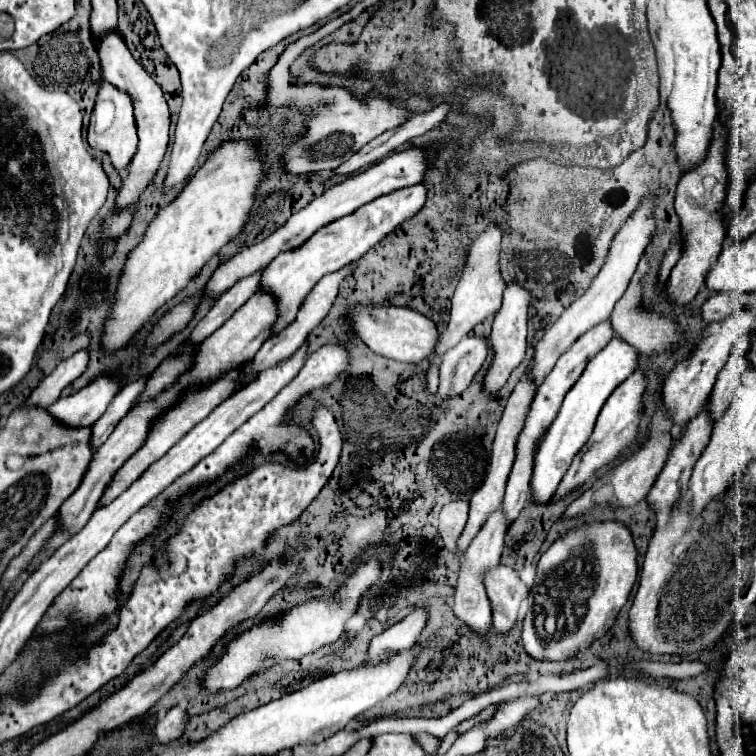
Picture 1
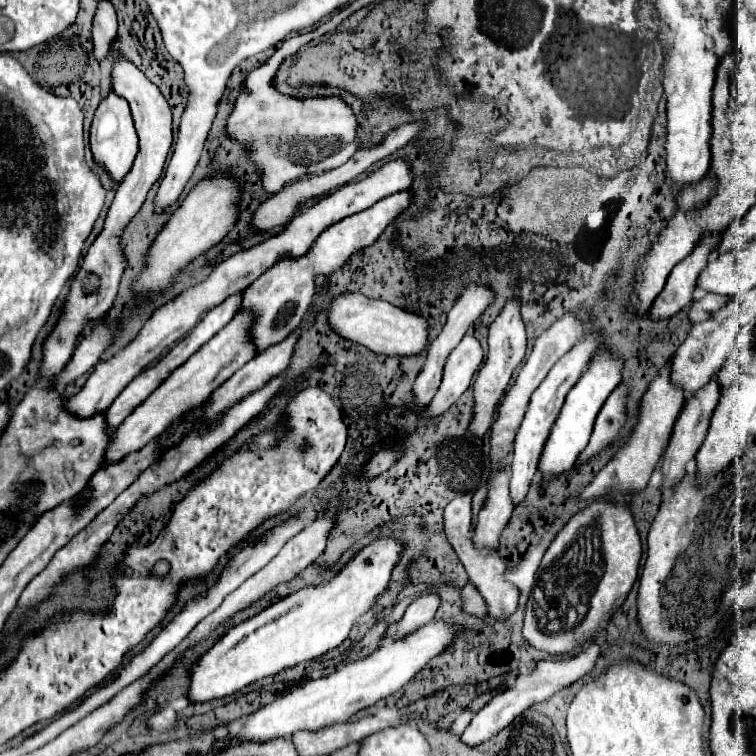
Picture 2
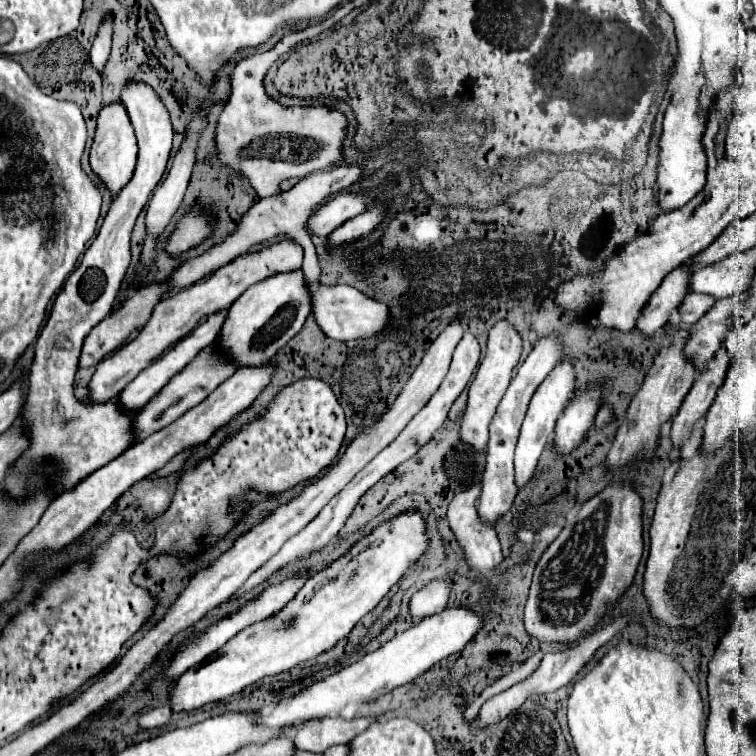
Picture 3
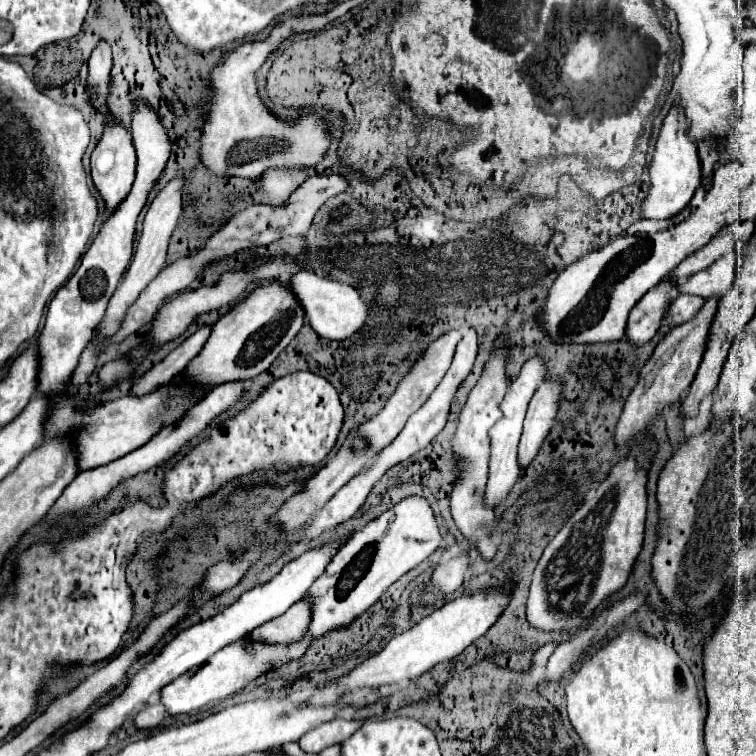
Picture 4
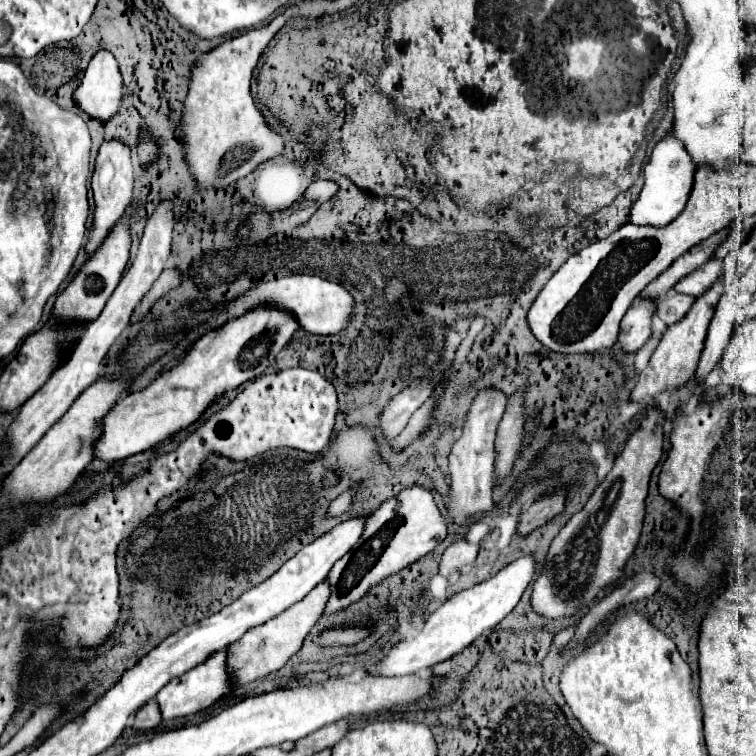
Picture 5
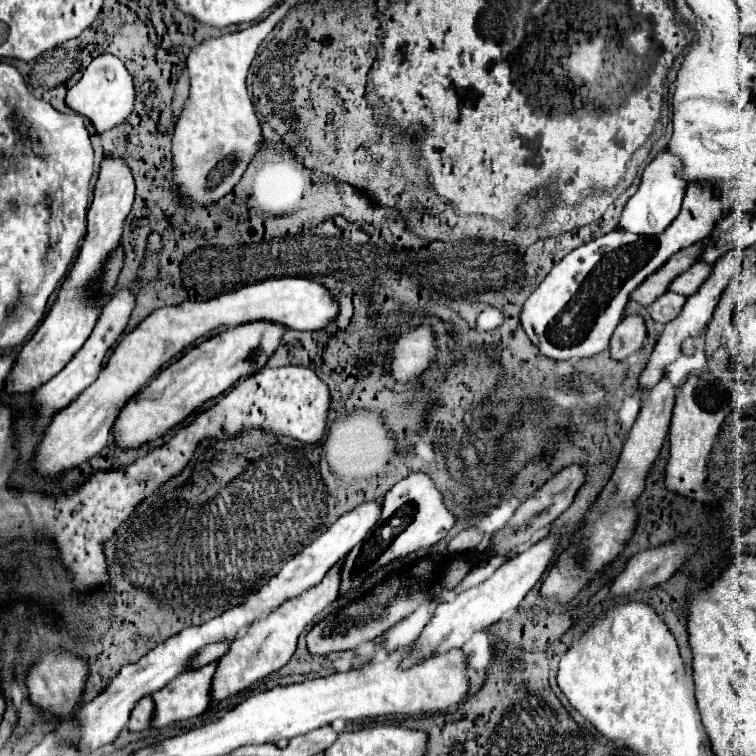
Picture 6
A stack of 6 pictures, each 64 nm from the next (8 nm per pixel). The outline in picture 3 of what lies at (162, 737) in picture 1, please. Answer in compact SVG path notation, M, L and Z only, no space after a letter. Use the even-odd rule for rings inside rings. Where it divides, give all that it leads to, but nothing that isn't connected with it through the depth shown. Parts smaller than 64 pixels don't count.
M162 706L162 708L154 708L154 710L148 710L146 714L142 714L138 724L142 728L162 728L164 724L170 722L170 718L172 718L172 708Z

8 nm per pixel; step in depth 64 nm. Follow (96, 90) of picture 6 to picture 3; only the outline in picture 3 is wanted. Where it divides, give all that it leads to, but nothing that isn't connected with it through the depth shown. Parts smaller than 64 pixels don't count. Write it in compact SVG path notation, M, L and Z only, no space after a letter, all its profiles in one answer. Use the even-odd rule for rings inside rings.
M104 16L102 18L102 26L98 28L98 34L96 34L96 40L92 44L92 50L90 50L90 62L92 66L102 72L106 60L108 60L108 54L110 54L110 42L112 42L112 16Z

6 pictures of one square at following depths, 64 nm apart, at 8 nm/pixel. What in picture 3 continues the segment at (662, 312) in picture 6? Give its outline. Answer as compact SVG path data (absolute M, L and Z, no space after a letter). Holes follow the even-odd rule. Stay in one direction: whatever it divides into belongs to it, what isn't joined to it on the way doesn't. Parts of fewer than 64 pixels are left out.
M690 292L690 294L684 298L682 308L678 308L678 312L680 312L680 322L682 322L684 326L692 326L692 324L698 322L714 304L716 304L716 298L714 298L714 296Z

